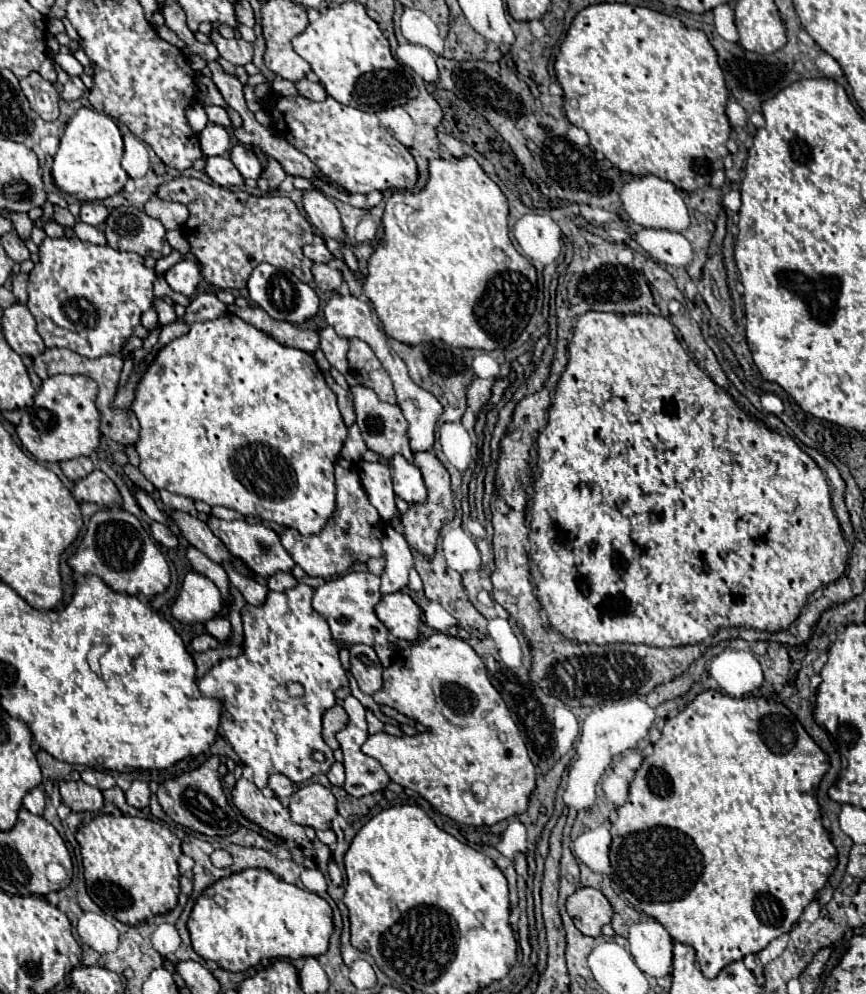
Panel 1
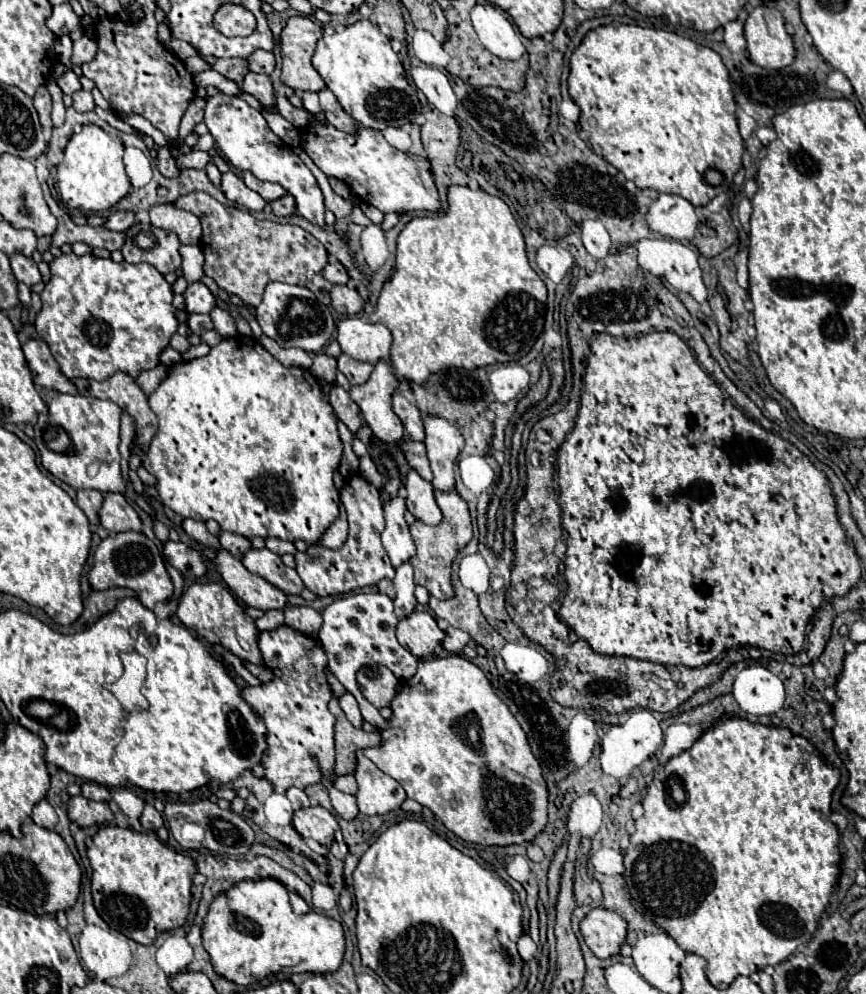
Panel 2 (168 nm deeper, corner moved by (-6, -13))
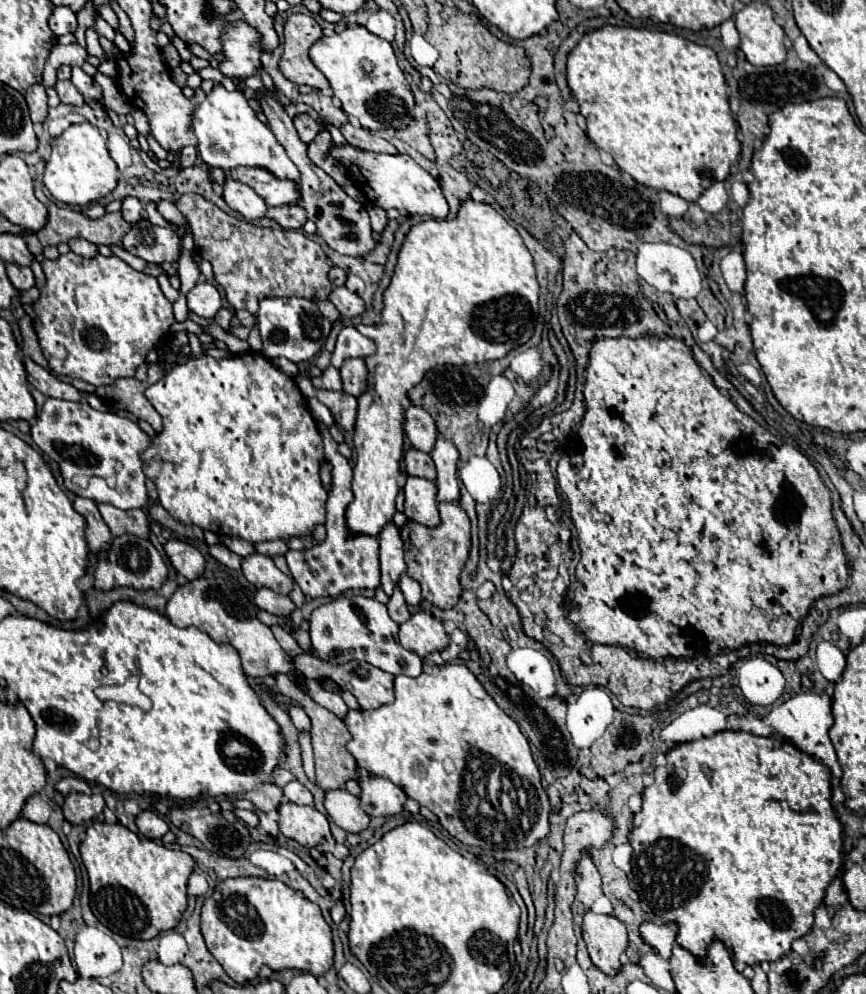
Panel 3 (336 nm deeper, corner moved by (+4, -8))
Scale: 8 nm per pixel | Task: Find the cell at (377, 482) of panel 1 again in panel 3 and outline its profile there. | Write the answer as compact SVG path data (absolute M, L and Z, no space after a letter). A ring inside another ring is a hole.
M391 522L379 534L379 560L381 560L381 588L391 598L399 576L407 570L403 560L403 542L397 526Z

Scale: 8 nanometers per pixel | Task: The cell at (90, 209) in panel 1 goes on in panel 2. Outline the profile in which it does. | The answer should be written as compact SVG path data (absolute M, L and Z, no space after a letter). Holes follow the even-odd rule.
M117 211L107 215L107 221L103 227L107 227L109 231L127 231L127 227L131 227L135 221L135 215L131 211Z

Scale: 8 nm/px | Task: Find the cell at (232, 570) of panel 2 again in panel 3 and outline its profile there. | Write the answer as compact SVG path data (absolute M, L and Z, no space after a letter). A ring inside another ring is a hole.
M259 588L255 592L255 604L259 608L263 608L265 612L269 614L275 614L275 616L281 616L281 618L289 618L291 612L297 608L289 596L283 596L283 594L277 594L269 588Z

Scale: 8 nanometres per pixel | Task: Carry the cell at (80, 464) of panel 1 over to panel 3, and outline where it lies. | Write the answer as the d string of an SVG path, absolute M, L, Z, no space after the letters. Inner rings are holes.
M75 498L73 506L87 520L87 544L89 544L91 554L97 558L101 552L107 552L111 548L113 536L111 536L109 528L105 526L105 522L97 510L97 504L93 500Z

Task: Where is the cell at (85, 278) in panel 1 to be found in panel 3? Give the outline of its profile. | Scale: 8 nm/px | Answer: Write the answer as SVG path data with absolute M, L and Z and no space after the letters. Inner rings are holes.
M69 252L69 254L65 254L65 256L59 256L59 260L45 260L45 262L43 262L43 272L45 272L45 276L47 276L47 282L45 282L45 286L41 288L41 298L33 304L35 314L37 314L37 318L39 318L39 324L33 324L33 326L35 326L35 332L37 332L37 336L39 336L43 356L47 358L51 370L57 372L57 374L61 374L61 376L77 378L77 380L83 380L83 382L93 384L93 386L109 386L109 384L113 384L117 378L129 378L129 376L135 374L137 366L141 366L141 364L145 362L145 356L147 356L155 346L163 344L165 336L169 334L169 328L175 324L173 306L171 306L171 302L165 298L165 294L161 292L157 278L133 270L131 266L127 266L127 264L125 264L121 258L117 258L117 256L109 256L109 258L107 258L107 256L97 254L95 258L85 260L85 258L81 258L81 256L73 254L73 252Z

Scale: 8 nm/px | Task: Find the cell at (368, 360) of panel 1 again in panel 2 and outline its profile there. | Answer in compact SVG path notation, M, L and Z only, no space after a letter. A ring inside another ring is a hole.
M393 393L393 411L403 421L405 433L415 441L423 441L423 421L419 409L413 403L409 403L403 395Z

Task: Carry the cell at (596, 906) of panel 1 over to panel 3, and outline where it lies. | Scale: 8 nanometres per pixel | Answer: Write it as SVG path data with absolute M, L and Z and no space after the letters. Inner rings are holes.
M595 912L585 914L583 938L587 942L593 964L607 976L617 976L625 962L629 946L625 924L615 916L601 916Z

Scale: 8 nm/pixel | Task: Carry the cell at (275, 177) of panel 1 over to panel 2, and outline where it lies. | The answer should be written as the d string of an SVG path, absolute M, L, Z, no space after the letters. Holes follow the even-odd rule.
M283 195L275 201L269 203L271 205L271 211L277 215L277 217L287 217L295 211L295 199L291 199L291 195Z

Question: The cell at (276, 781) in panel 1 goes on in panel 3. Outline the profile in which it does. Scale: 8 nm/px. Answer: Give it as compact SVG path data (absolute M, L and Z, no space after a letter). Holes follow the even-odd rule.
M289 782L285 786L285 796L289 802L293 804L305 804L305 806L313 806L313 794L301 784L301 782Z

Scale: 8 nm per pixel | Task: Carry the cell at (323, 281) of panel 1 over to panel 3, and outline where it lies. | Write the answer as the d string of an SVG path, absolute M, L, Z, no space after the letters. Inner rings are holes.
M345 286L333 288L329 300L337 306L337 310L341 312L343 318L355 318L365 312L365 302L355 292L349 292Z

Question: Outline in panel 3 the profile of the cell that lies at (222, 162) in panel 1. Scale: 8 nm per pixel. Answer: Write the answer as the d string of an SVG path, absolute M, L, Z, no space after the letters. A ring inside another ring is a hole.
M227 178L223 186L223 198L231 206L231 210L239 212L245 220L259 220L267 214L265 200L243 182L237 182L233 178Z

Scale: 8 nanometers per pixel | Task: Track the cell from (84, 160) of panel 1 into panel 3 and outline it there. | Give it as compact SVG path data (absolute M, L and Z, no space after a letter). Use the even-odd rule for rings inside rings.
M89 122L71 124L61 136L57 136L51 144L51 158L45 166L45 186L53 198L73 204L85 206L99 198L105 198L113 192L119 180L119 168L109 156L105 136Z

